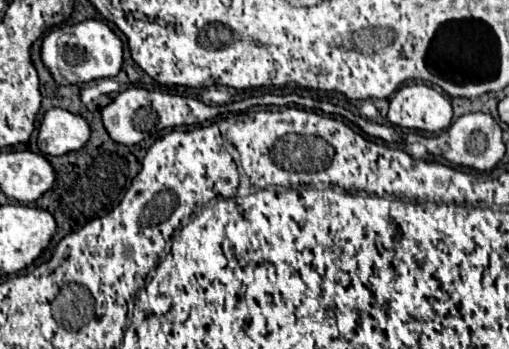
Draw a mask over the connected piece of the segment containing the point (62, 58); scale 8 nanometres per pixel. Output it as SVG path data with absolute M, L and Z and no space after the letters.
M90 19L78 25L64 25L52 29L42 43L42 61L60 85L88 83L102 77L116 77L122 71L124 45L106 21Z

